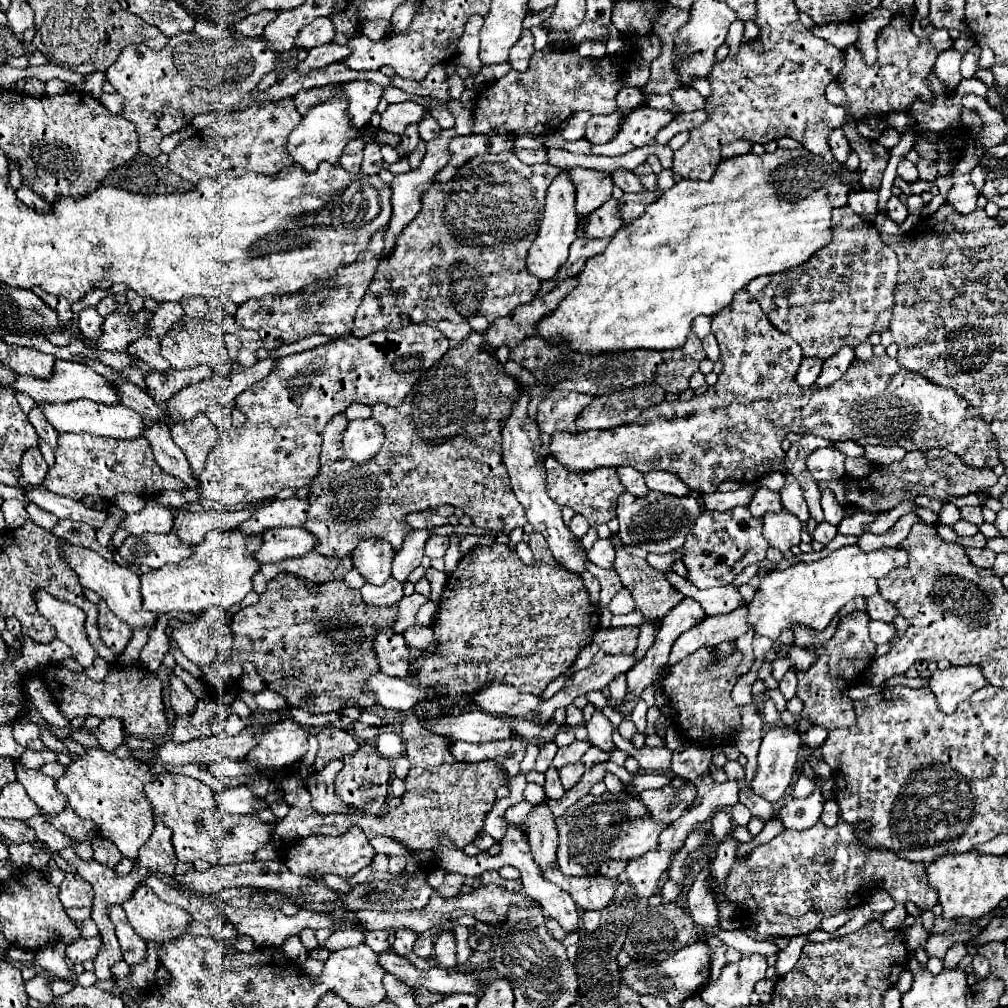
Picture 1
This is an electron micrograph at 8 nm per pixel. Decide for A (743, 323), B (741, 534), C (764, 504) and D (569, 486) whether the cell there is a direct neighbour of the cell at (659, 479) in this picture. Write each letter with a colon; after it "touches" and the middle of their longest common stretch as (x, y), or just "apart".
A: touches (672, 473)
B: apart
C: apart
D: apart

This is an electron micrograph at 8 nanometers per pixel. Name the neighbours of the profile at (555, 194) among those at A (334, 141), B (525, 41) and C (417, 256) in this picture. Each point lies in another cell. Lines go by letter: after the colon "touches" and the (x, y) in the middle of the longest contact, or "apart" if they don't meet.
A: apart
B: apart
C: touches (526, 258)

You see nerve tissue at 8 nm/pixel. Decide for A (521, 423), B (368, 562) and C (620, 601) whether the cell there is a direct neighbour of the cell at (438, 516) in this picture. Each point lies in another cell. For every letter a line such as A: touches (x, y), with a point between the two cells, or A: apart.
A: apart
B: apart
C: apart

